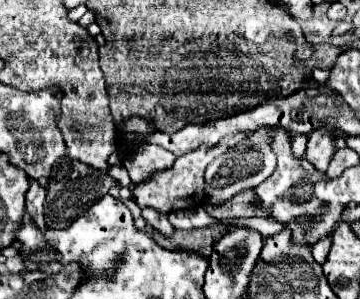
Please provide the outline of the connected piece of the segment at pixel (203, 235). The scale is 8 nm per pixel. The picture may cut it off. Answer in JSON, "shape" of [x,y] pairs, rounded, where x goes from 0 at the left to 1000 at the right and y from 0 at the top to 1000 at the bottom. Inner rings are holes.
{"shape":[[[581,759],[564,766],[542,766],[542,779],[519,779],[519,773],[492,773],[475,799],[458,799],[447,786],[431,786],[431,806],[458,826],[458,833],[514,833],[514,839],[542,839],[553,853],[564,853],[569,866],[586,853],[592,839],[592,779]]]}

